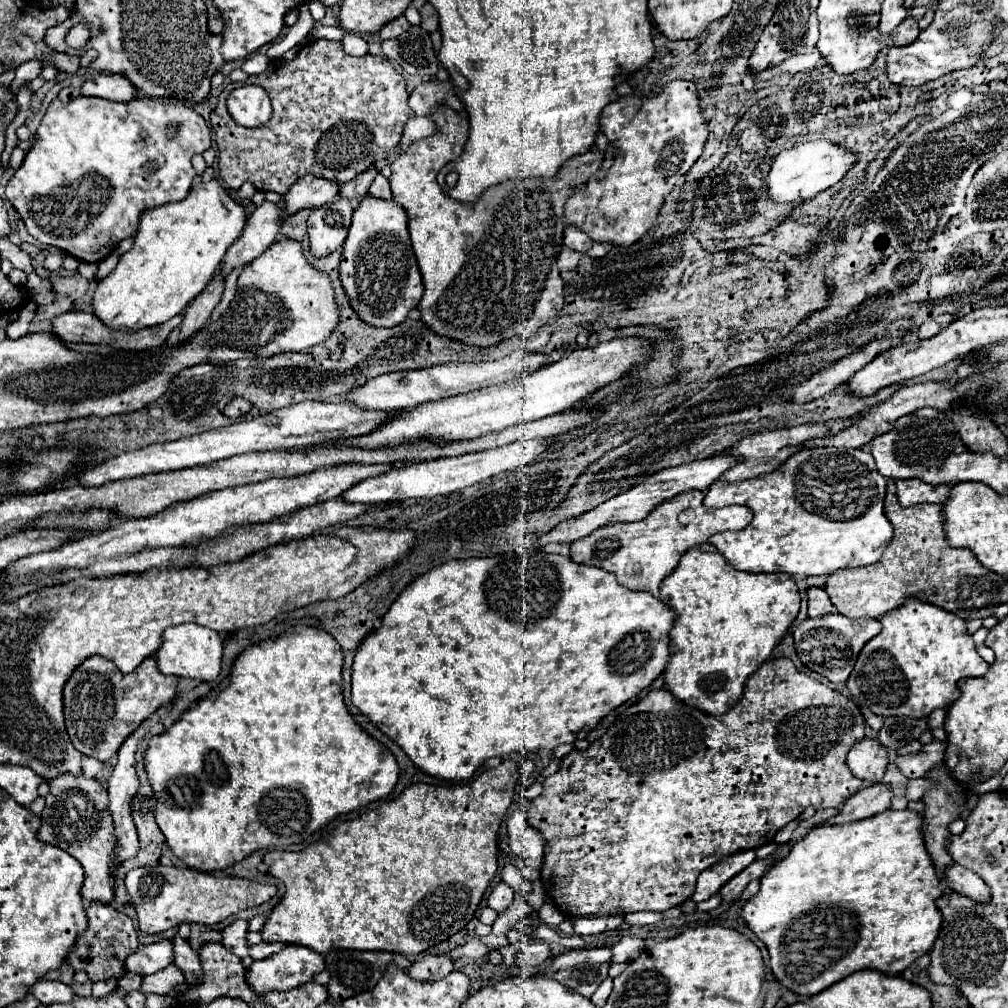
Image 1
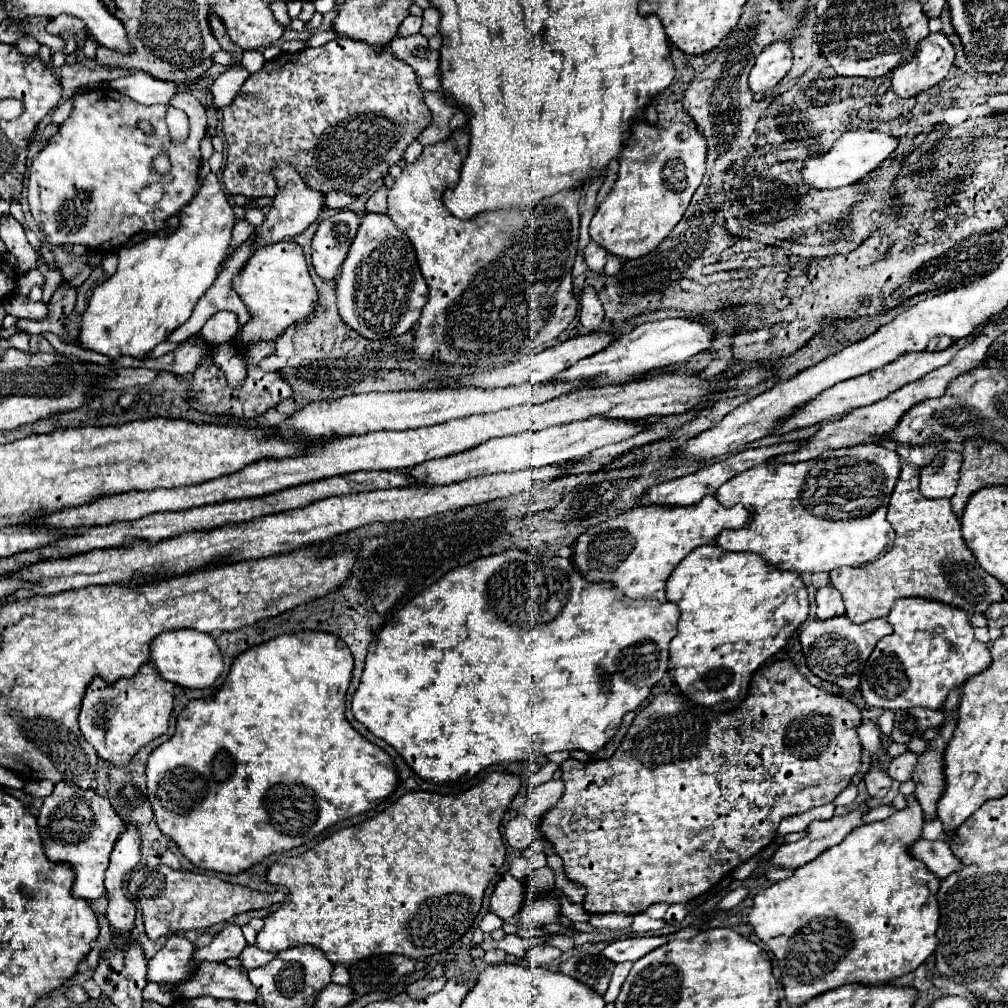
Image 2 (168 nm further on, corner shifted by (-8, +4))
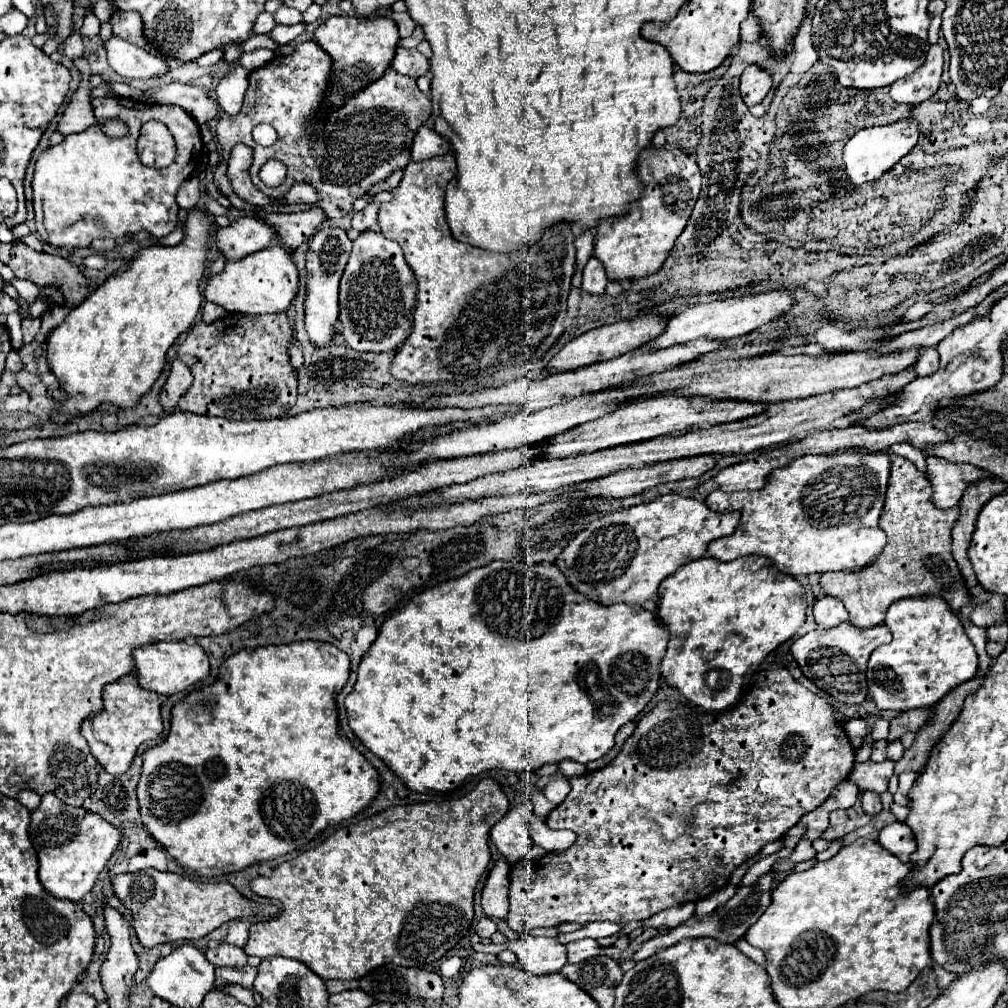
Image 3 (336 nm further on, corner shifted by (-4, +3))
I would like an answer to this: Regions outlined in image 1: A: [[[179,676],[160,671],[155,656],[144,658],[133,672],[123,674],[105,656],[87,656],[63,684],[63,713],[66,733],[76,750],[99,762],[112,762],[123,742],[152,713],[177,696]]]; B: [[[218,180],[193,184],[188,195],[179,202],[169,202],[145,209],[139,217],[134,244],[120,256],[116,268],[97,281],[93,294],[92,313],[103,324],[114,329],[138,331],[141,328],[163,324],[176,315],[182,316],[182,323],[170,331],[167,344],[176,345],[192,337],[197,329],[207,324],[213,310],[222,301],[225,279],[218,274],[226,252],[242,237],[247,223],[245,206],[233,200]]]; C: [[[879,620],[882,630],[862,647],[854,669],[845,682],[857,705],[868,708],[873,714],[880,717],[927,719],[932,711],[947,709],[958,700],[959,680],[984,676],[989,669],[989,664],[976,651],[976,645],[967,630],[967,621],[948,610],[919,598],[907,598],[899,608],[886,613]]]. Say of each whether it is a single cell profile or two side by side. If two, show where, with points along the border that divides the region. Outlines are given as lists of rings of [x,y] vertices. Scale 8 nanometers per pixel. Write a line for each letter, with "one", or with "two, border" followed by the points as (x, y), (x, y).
A: one
B: two, border (217, 274), (185, 306), (181, 314)
C: one

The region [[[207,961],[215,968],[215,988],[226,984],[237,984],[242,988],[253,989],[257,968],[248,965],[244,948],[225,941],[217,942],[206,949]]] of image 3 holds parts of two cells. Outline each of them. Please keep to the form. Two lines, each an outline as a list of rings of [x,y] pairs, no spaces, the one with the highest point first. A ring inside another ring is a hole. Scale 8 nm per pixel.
[[[226,940],[209,946],[205,954],[214,968],[243,968],[248,962],[244,948],[226,943]]]
[[[244,965],[243,968],[215,968],[215,988],[223,988],[226,984],[237,984],[242,988],[253,989],[257,968]]]

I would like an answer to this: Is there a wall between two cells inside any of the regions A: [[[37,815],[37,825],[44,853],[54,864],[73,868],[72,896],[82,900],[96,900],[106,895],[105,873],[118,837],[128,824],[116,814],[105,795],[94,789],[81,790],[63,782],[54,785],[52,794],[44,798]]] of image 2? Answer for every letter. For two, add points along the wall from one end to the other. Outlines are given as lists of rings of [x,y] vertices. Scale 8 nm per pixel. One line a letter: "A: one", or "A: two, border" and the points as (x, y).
A: one

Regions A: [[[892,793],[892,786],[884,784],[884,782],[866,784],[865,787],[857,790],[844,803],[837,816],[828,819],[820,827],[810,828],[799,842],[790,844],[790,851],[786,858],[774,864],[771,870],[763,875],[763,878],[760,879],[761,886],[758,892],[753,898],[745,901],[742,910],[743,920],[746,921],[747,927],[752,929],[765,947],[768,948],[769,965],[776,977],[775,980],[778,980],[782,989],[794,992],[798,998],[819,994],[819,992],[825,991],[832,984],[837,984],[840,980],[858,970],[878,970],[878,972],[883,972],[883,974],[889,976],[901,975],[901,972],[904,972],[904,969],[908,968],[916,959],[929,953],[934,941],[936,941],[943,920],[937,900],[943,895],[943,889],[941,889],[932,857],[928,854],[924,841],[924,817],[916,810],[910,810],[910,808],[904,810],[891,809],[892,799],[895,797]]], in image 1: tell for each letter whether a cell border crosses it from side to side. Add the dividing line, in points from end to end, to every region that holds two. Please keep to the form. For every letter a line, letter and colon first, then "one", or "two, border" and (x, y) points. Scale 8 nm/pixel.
A: two, border (890, 809), (884, 809), (862, 819), (855, 819), (844, 823), (824, 824)

